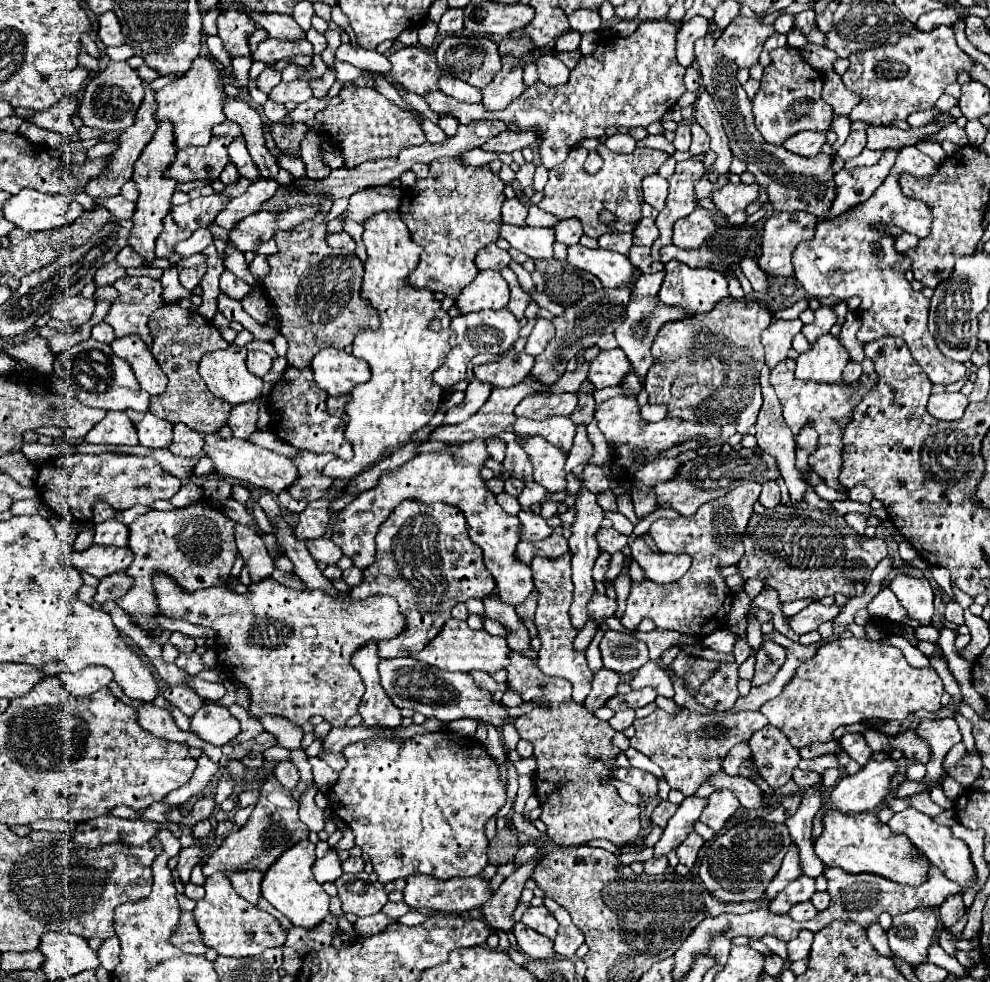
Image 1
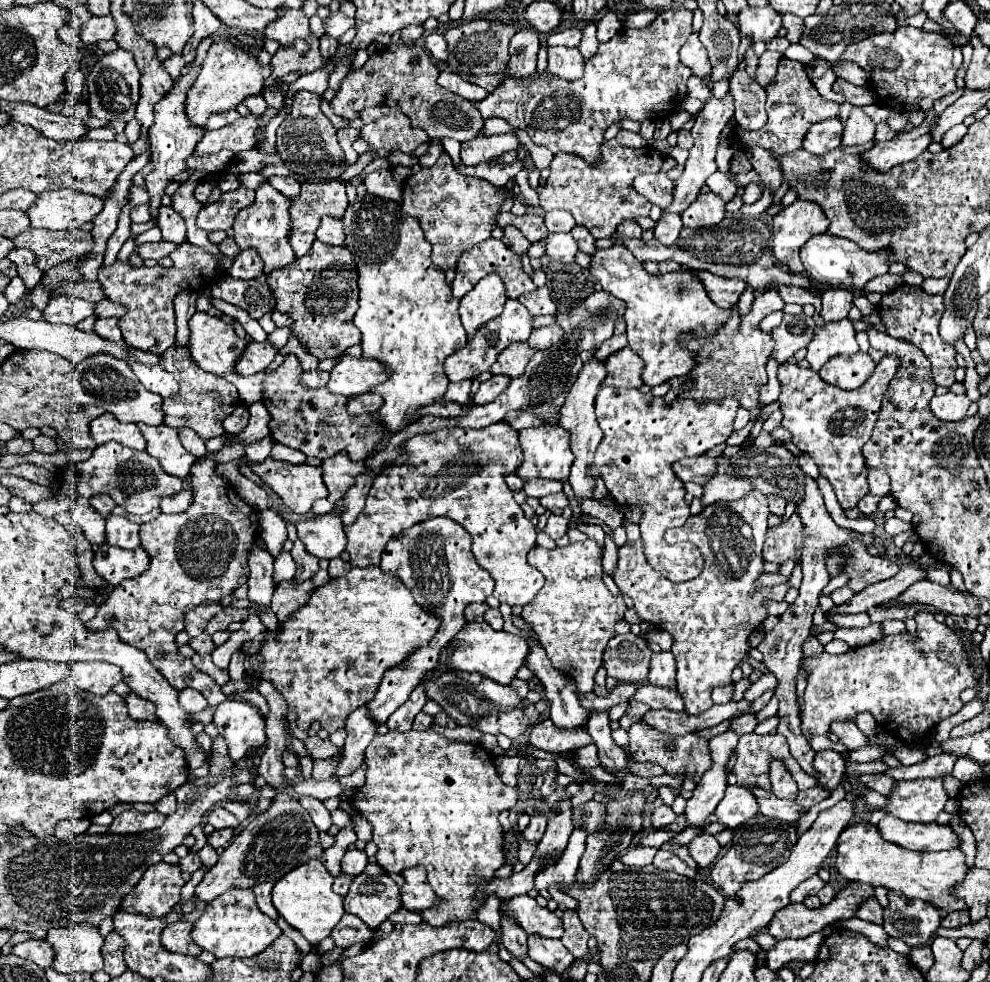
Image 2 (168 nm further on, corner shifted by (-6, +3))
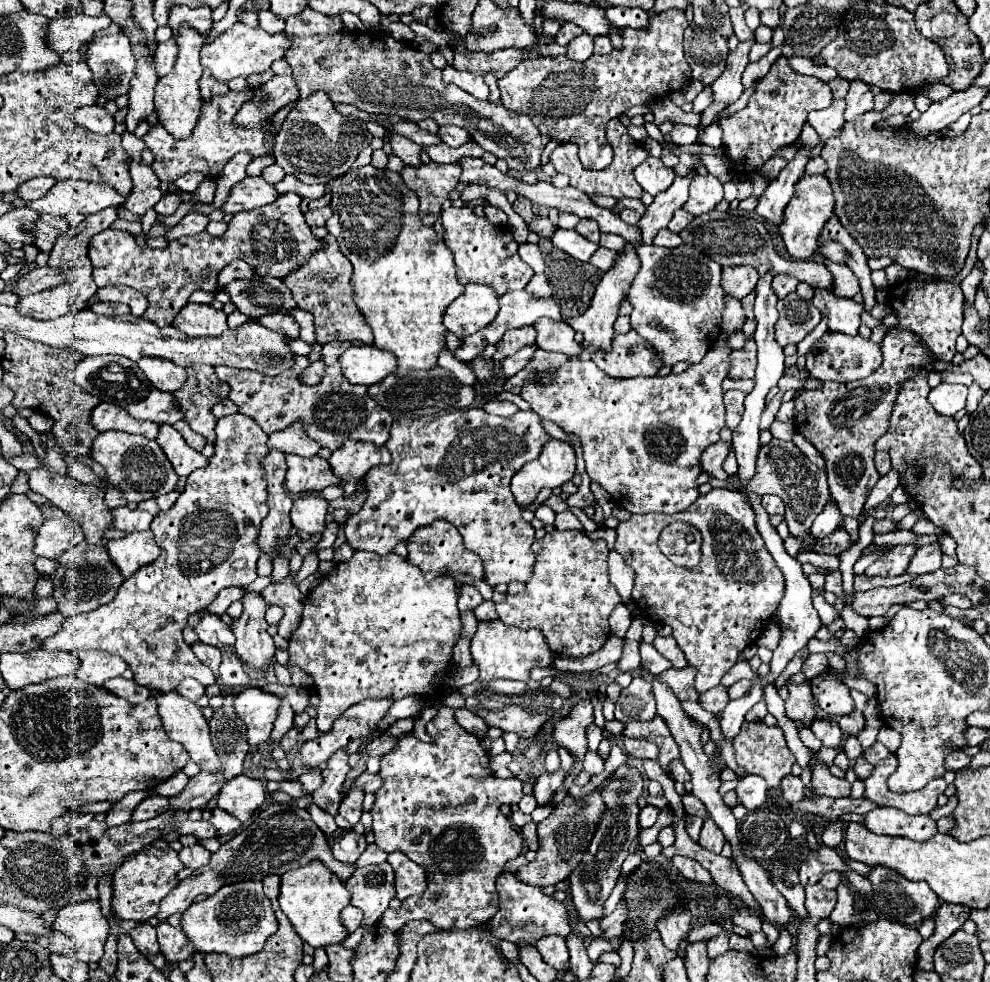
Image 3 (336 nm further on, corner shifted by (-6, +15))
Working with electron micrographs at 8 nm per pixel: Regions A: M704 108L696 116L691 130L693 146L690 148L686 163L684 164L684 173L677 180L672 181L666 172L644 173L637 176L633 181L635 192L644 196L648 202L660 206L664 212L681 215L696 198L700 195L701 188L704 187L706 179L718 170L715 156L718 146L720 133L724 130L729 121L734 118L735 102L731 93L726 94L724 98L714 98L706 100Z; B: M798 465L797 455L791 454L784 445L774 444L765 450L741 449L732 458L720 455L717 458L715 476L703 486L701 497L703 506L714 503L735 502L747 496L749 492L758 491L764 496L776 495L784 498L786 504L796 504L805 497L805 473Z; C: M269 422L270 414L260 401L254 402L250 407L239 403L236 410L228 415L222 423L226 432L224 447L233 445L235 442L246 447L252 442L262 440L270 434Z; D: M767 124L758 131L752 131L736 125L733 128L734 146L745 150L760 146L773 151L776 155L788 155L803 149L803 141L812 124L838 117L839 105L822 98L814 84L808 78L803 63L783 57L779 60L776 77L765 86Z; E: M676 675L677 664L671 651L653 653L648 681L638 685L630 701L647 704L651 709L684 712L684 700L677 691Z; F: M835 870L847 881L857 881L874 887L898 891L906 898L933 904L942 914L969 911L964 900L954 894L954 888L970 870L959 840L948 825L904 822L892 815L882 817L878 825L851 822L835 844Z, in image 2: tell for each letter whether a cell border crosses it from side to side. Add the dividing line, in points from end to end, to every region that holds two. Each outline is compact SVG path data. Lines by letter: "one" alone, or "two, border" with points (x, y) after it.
A: two, border (674, 181), (672, 199), (663, 209)
B: one
C: two, border (249, 407), (247, 409), (249, 413), (247, 424), (243, 429), (234, 434), (226, 433)
D: one
E: two, border (647, 683), (651, 682), (660, 686), (676, 688)
F: two, border (877, 826), (877, 831), (884, 839), (908, 849), (932, 851), (959, 847)

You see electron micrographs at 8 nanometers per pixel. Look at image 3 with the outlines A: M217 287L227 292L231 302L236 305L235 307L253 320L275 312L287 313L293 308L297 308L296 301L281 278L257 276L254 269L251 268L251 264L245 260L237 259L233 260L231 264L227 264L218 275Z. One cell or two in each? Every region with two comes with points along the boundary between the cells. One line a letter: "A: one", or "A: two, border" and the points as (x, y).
A: two, border (254, 275), (249, 279), (233, 279), (226, 283), (223, 288)

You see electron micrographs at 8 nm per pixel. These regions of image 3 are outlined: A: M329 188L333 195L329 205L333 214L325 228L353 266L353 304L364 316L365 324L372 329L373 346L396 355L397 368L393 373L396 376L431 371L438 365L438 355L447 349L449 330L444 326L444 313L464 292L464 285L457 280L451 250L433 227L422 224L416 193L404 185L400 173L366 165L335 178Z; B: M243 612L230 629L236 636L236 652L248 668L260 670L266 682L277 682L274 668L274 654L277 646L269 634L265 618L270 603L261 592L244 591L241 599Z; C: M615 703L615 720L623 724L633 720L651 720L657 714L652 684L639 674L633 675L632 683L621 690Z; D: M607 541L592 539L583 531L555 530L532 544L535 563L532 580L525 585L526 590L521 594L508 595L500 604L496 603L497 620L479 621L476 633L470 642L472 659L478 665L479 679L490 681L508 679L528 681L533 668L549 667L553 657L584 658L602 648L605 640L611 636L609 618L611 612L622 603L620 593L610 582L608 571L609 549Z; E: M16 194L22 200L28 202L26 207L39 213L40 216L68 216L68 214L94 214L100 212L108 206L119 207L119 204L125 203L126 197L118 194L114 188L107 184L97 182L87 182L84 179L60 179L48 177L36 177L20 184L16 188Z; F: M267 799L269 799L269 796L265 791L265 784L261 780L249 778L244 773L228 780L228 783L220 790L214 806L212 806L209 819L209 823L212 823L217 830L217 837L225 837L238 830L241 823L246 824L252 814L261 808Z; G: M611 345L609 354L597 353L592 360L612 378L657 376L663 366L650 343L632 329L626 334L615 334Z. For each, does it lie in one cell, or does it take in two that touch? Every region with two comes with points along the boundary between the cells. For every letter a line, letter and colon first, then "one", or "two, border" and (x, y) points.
A: one
B: one
C: one
D: two, border (498, 619), (503, 623), (517, 627), (538, 628), (548, 648), (554, 655)
E: two, border (56, 180), (44, 195), (28, 202)
F: two, border (215, 804), (229, 811), (240, 823)
G: one

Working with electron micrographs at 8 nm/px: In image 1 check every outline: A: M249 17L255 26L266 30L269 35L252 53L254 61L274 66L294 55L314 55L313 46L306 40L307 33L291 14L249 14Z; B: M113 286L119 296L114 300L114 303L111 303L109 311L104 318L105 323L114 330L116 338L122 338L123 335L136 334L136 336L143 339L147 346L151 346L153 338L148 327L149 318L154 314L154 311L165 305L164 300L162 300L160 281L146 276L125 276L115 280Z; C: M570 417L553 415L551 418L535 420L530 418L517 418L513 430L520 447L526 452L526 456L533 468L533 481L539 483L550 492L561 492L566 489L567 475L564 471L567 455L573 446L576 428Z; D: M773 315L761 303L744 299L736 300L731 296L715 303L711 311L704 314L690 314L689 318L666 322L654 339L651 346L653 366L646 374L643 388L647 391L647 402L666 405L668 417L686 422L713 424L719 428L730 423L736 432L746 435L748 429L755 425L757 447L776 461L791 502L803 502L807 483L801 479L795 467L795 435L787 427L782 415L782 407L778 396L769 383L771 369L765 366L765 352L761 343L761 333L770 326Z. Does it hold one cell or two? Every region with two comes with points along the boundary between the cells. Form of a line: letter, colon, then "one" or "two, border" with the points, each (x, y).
A: two, border (269, 38), (287, 39), (305, 40)
B: one
C: two, border (515, 434), (539, 434), (567, 454)
D: two, border (764, 365), (758, 378), (762, 403), (755, 424)

